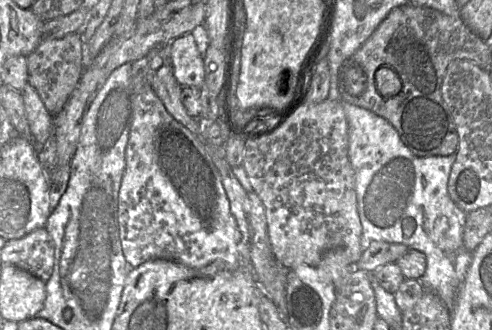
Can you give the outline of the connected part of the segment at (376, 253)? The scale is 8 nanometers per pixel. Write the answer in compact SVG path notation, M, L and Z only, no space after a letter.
M374 241L363 251L355 268L372 273L380 266L396 263L408 250L409 248L404 244Z

